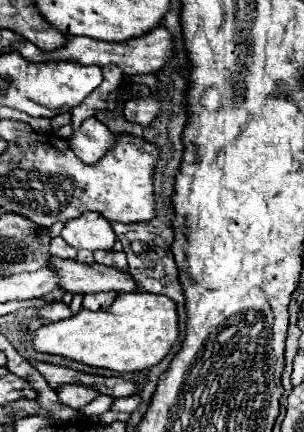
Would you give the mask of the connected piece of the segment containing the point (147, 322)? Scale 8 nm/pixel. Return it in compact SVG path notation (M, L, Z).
M134 292L118 294L106 310L82 310L80 314L50 322L34 332L34 350L62 356L86 366L114 372L142 372L156 366L178 338L176 304L168 296Z

